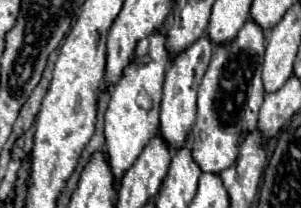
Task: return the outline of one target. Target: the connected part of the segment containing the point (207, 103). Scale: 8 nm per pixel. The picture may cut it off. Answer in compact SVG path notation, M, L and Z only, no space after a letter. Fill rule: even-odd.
M248 19L246 25L240 29L234 41L230 41L224 47L214 47L212 61L208 65L206 75L202 77L202 83L198 87L198 119L192 133L192 159L200 167L202 173L214 173L232 167L238 159L240 143L244 137L256 129L258 111L264 101L264 87L262 87L262 63L264 63L264 49L266 49L266 37L264 31Z

